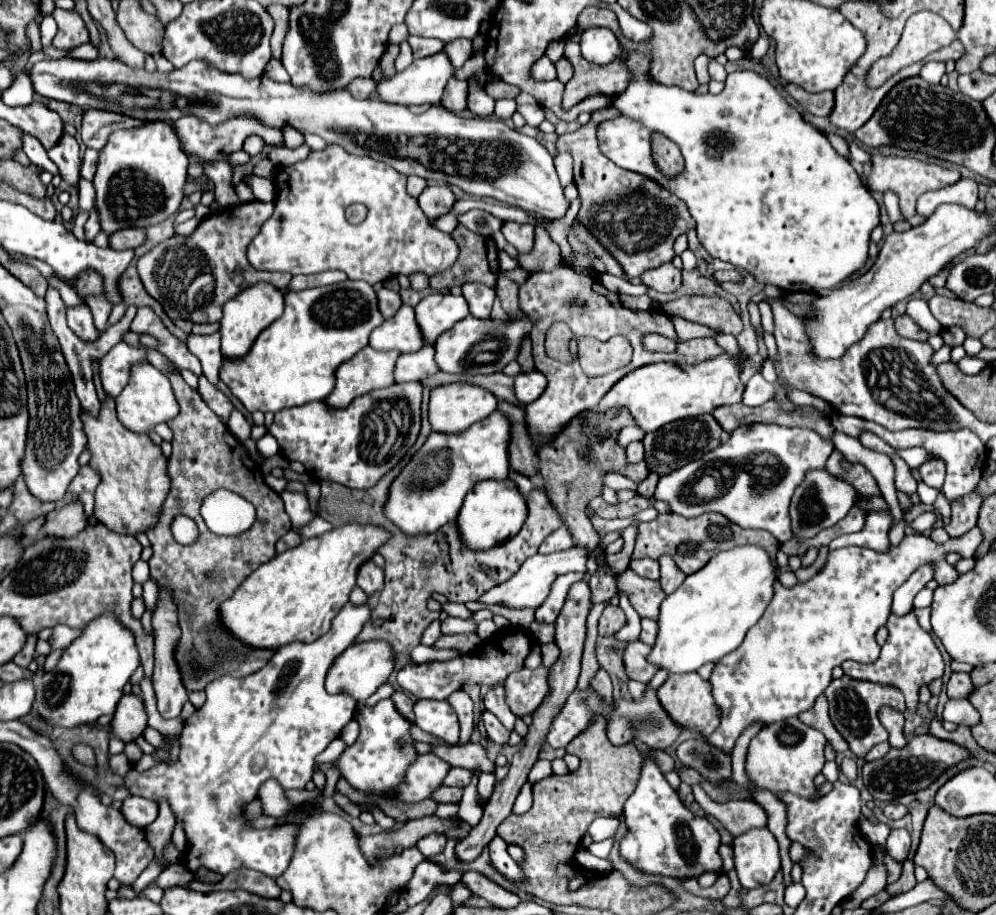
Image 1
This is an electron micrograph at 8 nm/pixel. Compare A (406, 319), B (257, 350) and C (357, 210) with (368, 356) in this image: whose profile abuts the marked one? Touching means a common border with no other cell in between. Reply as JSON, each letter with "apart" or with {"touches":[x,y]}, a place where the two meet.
{"A":{"touches":[384,350]},"B":{"touches":[339,365]},"C":"apart"}

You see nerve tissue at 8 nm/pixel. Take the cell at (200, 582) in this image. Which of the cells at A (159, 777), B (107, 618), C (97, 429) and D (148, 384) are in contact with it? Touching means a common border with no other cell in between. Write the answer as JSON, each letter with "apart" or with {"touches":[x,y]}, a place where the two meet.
{"A":{"touches":[242,676]},"B":"apart","C":{"touches":[164,498]},"D":{"touches":[175,400]}}

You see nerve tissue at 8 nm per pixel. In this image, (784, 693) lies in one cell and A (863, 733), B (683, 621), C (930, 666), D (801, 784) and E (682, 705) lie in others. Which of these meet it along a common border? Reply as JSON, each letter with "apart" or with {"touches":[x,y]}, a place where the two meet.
{"A":{"touches":[827,686]},"B":{"touches":[752,626]},"C":{"touches":[861,661]},"D":{"touches":[780,720]},"E":{"touches":[715,706]}}

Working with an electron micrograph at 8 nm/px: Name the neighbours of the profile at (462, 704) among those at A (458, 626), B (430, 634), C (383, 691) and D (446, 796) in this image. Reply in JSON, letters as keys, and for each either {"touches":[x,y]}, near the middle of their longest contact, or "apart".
{"A":"apart","B":"apart","C":"apart","D":"apart"}

